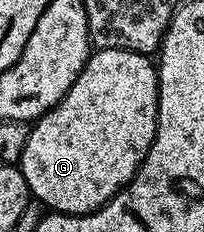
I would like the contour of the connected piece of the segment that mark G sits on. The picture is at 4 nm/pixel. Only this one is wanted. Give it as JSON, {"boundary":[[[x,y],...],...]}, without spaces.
{"boundary":[[[95,49],[58,105],[31,125],[29,143],[25,143],[23,158],[18,164],[27,180],[30,196],[44,201],[48,210],[57,213],[94,213],[135,178],[153,143],[158,122],[159,74],[156,62],[148,54],[128,49]]]}

